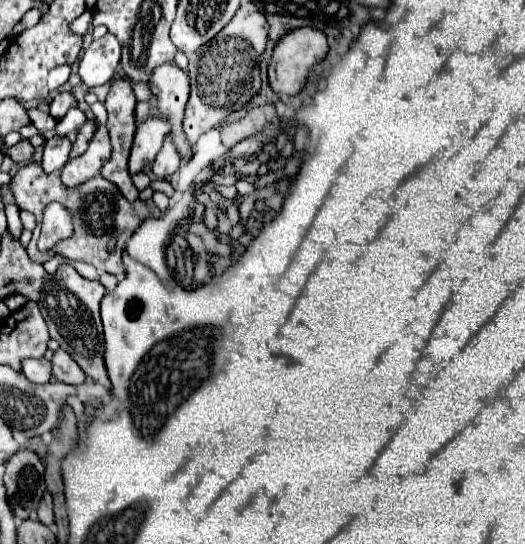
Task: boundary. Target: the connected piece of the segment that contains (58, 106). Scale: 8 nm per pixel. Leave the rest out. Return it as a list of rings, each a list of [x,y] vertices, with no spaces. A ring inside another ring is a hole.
[[[56,94],[54,100],[52,100],[54,104],[50,104],[50,116],[54,116],[56,120],[60,120],[70,106],[76,106],[76,104],[72,104],[72,98],[74,98],[72,94],[68,94],[68,96],[64,96],[64,98],[62,98],[60,94]],[[66,106],[68,106],[68,108],[66,108]]]

